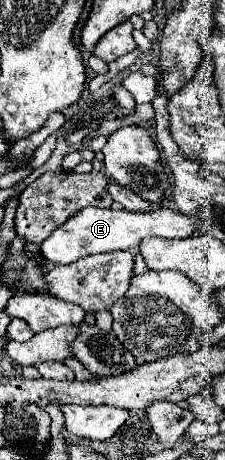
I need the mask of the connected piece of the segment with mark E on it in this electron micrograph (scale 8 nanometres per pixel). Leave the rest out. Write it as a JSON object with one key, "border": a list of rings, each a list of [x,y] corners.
{"border":[[[85,207],[67,219],[67,223],[59,225],[43,243],[41,255],[45,261],[57,263],[71,263],[91,253],[109,253],[109,251],[123,251],[123,249],[137,249],[145,237],[165,237],[165,239],[185,239],[191,237],[193,231],[201,225],[201,221],[189,219],[187,215],[179,215],[173,209],[161,207],[149,213],[131,213],[131,211],[113,211],[113,209],[97,209]]]}

